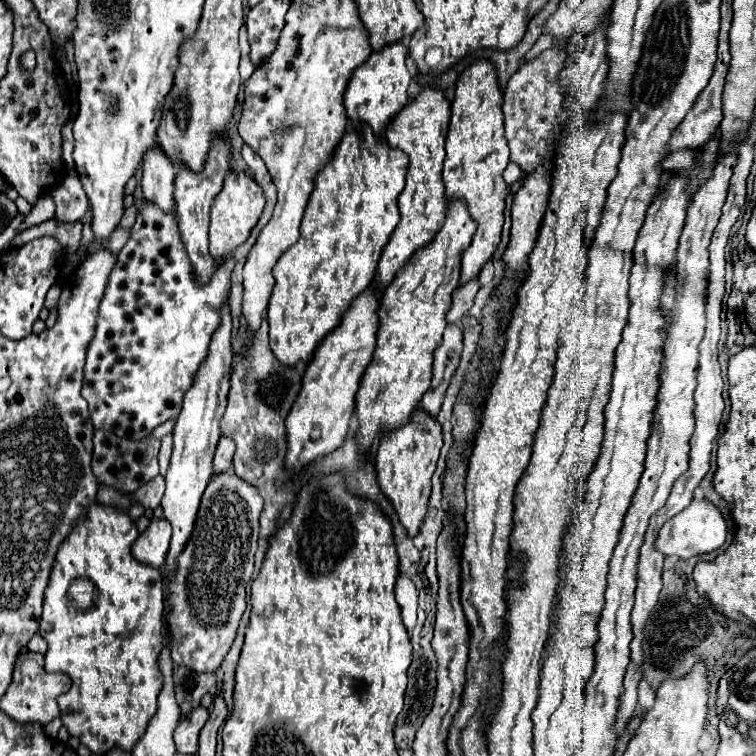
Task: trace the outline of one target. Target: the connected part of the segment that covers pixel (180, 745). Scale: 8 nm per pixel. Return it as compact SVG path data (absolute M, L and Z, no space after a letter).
M199 705L187 717L183 717L179 721L179 725L175 729L177 751L187 753L187 755L197 753L197 737L199 737L199 731L203 729L207 717L209 717L209 711L203 705Z

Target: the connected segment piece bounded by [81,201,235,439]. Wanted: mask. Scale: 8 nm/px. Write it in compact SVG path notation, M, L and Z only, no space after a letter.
M143 201L129 239L119 251L117 263L109 275L103 301L99 303L95 337L87 347L81 395L89 403L95 429L115 433L117 437L143 439L157 425L181 413L183 395L193 385L197 369L207 359L209 341L221 325L221 309L229 303L235 259L221 261L207 283L199 283L191 267L175 213L163 213L151 201Z

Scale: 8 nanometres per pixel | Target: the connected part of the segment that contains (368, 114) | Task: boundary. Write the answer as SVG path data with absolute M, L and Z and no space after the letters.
M397 41L379 51L373 51L371 57L353 71L343 93L345 109L353 127L359 127L359 123L367 123L373 129L373 133L379 135L385 129L385 125L397 115L397 111L401 111L401 107L407 105L411 73L405 67L405 57L407 47L401 41Z

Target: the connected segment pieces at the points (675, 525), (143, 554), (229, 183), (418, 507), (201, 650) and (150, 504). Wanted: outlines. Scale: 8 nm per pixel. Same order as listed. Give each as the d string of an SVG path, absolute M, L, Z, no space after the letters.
M693 499L685 511L677 513L671 521L667 521L661 527L659 537L655 541L655 549L661 551L663 555L677 555L681 559L689 559L689 557L711 553L719 549L725 543L725 537L727 537L727 523L721 517L721 511L705 499L701 501Z
M151 519L151 525L137 537L131 551L137 561L153 567L163 567L169 551L171 525L167 519Z
M229 173L223 183L221 193L215 197L211 205L211 227L209 227L209 251L215 259L223 259L231 255L257 225L265 207L265 197L261 187L247 173Z
M415 409L409 423L391 433L383 433L377 449L377 475L383 493L391 499L397 509L401 525L407 529L409 535L417 535L427 513L429 493L431 493L431 475L437 467L437 459L443 447L443 433L441 425L435 417L425 413L423 409Z
M217 473L209 481L209 489L203 493L203 501L199 507L199 515L195 521L195 529L187 549L179 555L179 571L167 583L171 595L171 657L177 665L185 665L199 673L215 673L229 653L241 615L245 611L245 593L247 583L253 575L253 555L257 549L259 537L259 513L263 509L263 497L257 487L249 481L237 477L235 473Z
M157 475L151 481L147 481L139 491L135 491L131 495L131 499L139 501L147 509L157 509L159 503L161 503L163 493L165 493L165 479L161 475Z

